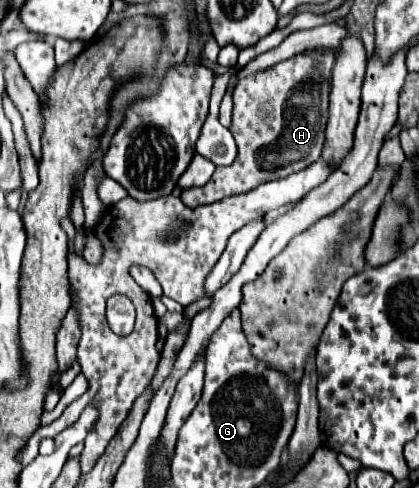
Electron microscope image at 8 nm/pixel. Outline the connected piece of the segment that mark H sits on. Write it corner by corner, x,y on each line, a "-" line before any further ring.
333,53
295,55
239,79
233,91
233,125
229,127
239,153
229,167
217,167
207,185
185,189
181,201
191,208
213,203
229,195
247,193
265,181
283,179
315,163
325,141
333,61

